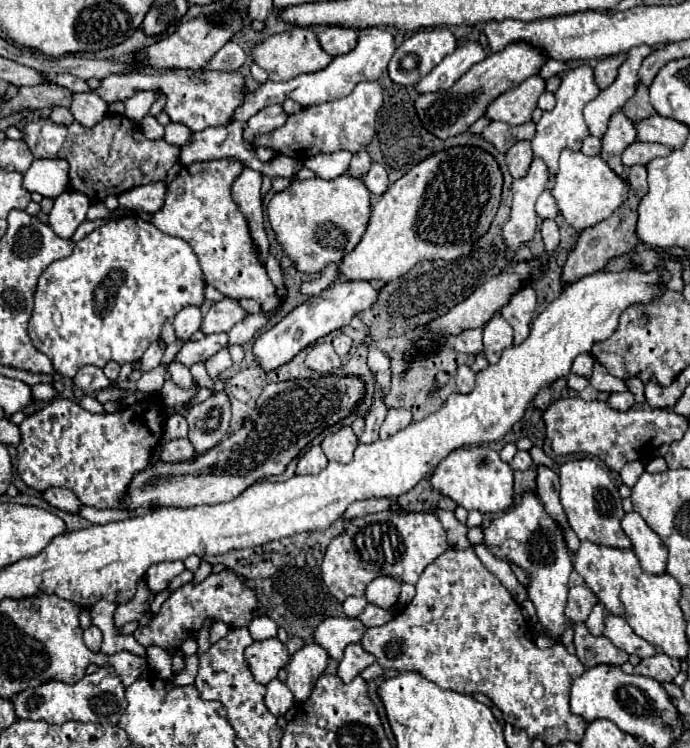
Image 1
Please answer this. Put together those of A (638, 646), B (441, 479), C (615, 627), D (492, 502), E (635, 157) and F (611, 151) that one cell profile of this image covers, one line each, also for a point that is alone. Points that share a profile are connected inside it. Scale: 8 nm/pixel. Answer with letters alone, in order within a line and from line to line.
A C
B D
E
F

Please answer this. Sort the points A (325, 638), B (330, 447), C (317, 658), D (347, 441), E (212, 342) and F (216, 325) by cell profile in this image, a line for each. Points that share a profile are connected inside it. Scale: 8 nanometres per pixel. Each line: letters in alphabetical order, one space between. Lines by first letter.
A
B D
C
E
F

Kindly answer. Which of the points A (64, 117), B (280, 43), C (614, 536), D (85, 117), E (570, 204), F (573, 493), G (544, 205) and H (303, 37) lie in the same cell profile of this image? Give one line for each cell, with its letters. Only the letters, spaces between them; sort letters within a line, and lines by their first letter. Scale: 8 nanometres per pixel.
A
B H
C F
D
E
G

